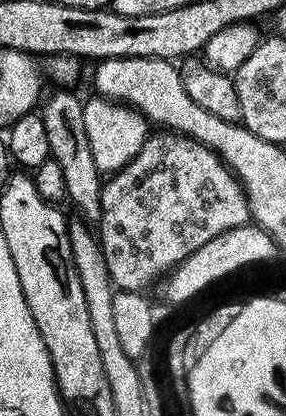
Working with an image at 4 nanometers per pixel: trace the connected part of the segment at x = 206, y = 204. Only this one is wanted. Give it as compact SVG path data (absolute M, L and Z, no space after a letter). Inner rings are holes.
M151 135L140 154L103 183L100 194L102 219L96 228L110 282L124 292L150 290L154 283L174 271L184 258L196 254L204 242L212 242L220 234L241 224L251 223L250 203L238 177L211 148L188 136Z

